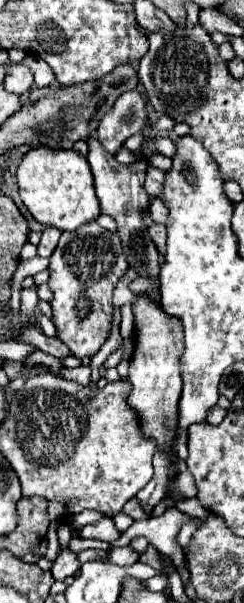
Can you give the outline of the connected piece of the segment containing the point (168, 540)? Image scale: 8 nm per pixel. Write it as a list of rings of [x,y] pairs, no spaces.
[[[168,508],[162,516],[156,516],[156,518],[148,518],[148,520],[140,520],[140,522],[134,522],[128,530],[126,530],[119,538],[116,538],[114,542],[110,542],[112,548],[118,548],[127,546],[134,540],[134,538],[146,538],[150,546],[154,546],[160,554],[168,554],[172,556],[174,560],[174,566],[182,566],[184,564],[184,552],[180,552],[178,556],[172,554],[174,546],[176,546],[176,534],[178,530],[196,520],[198,526],[202,526],[206,522],[206,518],[196,518],[196,516],[190,516],[190,514],[184,514],[176,508]]]

